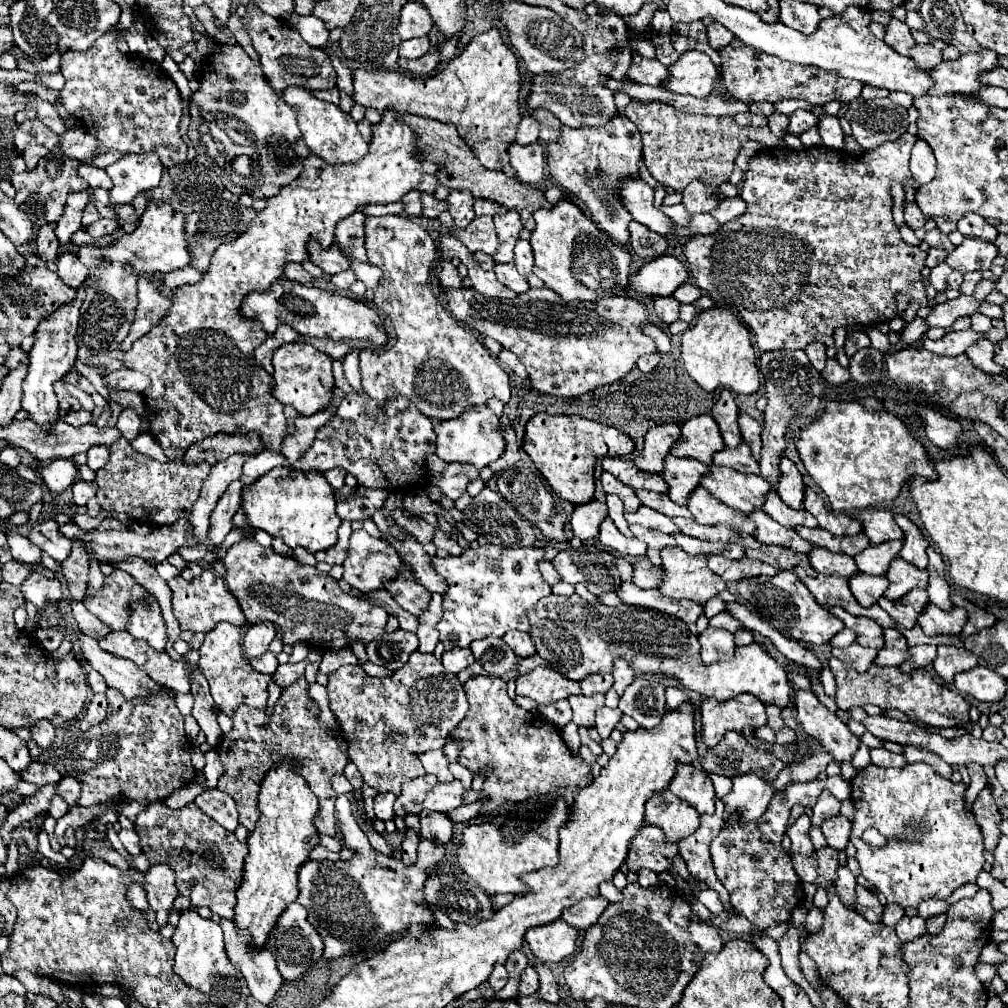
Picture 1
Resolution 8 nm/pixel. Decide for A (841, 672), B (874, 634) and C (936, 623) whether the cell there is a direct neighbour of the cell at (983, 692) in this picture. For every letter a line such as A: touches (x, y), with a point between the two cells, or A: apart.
A: touches (958, 691)
B: apart
C: apart

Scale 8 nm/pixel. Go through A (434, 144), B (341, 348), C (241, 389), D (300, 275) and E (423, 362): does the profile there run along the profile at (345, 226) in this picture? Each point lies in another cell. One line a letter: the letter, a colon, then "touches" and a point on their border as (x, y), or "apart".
A: apart
B: apart
C: touches (340, 221)
D: apart
E: touches (364, 238)

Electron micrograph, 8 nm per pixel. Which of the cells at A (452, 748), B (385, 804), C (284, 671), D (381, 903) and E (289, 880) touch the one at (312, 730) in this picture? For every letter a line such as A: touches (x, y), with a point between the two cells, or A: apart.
A: apart
B: apart
C: touches (293, 682)
D: touches (334, 812)
E: touches (303, 779)

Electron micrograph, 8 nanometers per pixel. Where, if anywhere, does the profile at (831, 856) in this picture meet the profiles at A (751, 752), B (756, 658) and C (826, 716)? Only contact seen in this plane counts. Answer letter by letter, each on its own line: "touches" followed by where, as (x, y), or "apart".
A: apart
B: apart
C: apart

